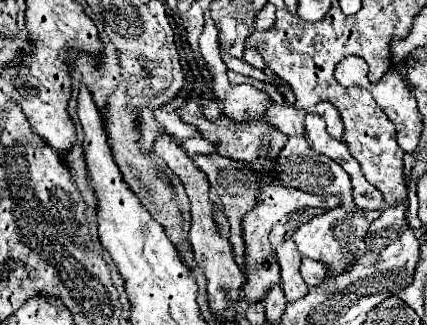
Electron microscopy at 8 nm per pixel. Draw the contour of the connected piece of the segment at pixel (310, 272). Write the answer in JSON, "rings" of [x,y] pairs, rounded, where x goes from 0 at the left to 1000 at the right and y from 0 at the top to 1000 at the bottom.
{"rings":[[[710,797],[705,803],[705,852],[719,871],[719,883],[738,883],[747,877],[766,846],[766,828],[756,822],[756,809],[733,803],[733,797]]]}

